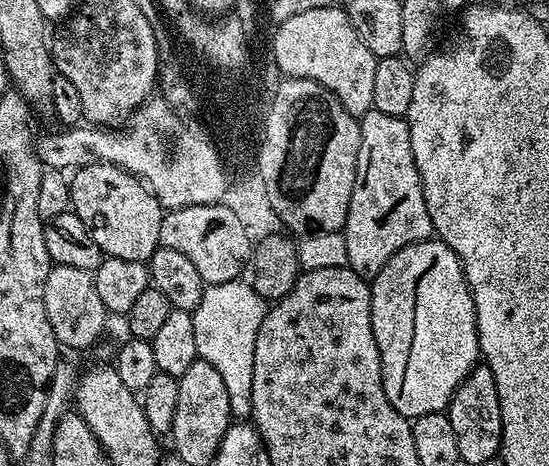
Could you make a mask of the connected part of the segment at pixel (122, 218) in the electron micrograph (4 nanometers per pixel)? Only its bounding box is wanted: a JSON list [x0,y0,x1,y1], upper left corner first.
[70,163,166,264]

